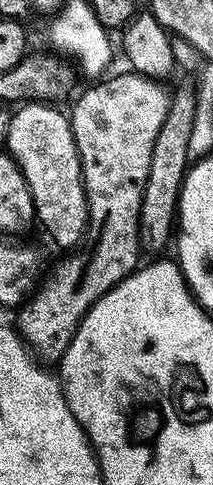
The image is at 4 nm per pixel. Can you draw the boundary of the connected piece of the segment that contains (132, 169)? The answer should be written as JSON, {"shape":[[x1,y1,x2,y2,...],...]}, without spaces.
{"shape":[[128,73,102,78,94,87,89,87,73,103,69,115,69,124,75,137,77,152,81,158,81,176,85,182,85,200,89,206,89,226,83,242,76,249,70,250,38,282,35,290,16,312,16,330,25,340,30,351,42,364,57,365,67,353,74,333,82,316,99,297,103,297,134,271,138,270,137,226,139,225,139,205,141,189,149,179,151,169,151,149,155,149,155,137,163,129,163,121,169,115,171,94,164,82,156,78]]}

